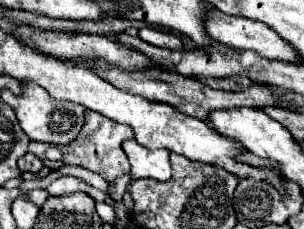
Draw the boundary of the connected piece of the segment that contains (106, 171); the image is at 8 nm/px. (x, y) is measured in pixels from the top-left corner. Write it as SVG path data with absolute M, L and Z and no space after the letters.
M85 112L85 124L77 136L77 140L73 140L71 144L63 146L61 152L63 152L63 158L59 162L51 162L45 158L43 150L45 146L39 144L39 142L33 142L33 146L29 146L29 152L33 152L47 168L59 168L63 164L79 164L79 166L85 166L93 172L97 172L99 176L103 176L107 182L123 176L129 172L129 160L125 156L125 152L121 150L121 142L127 140L127 138L133 138L131 134L131 128L129 126L123 126L119 122L111 122L109 118L103 118L101 114L95 114L95 112Z

